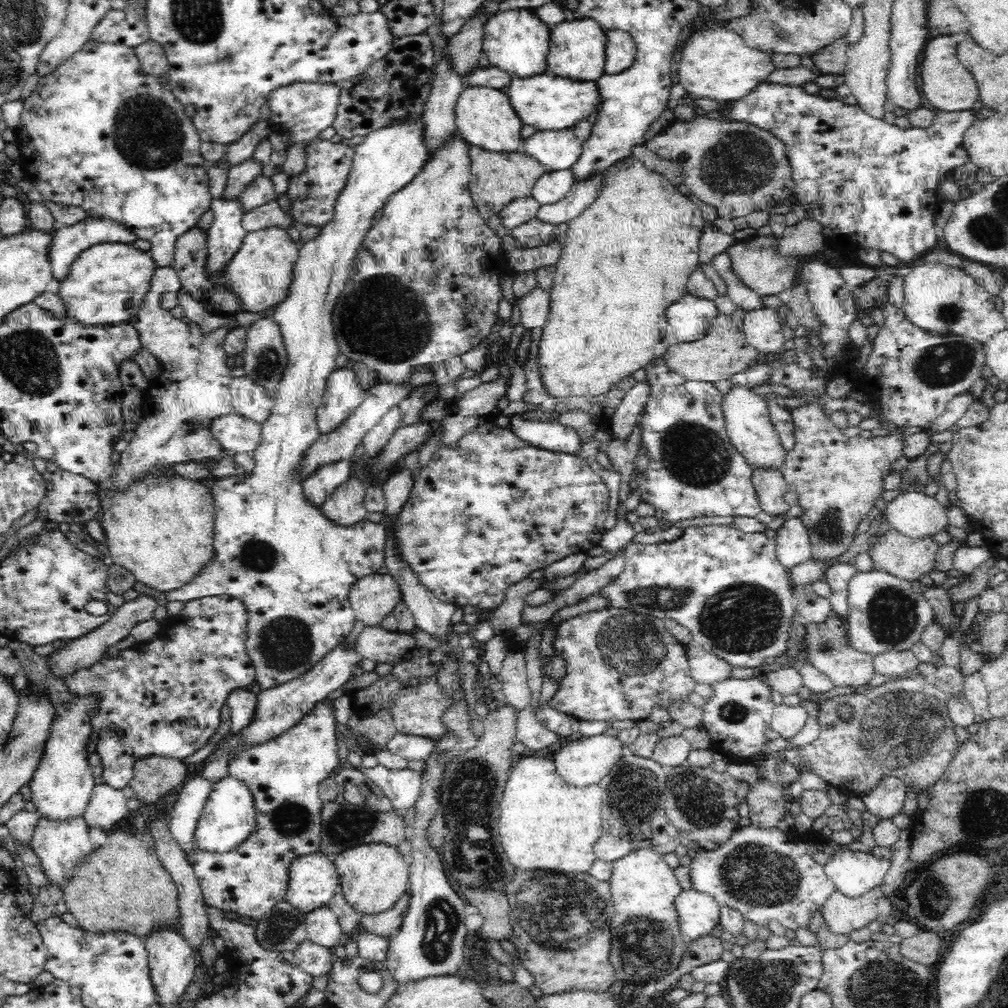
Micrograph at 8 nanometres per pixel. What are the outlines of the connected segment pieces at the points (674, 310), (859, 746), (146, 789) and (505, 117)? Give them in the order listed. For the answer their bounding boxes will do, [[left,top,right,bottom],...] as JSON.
[[665,293,718,343],[785,676,961,796],[129,757,186,804],[456,86,525,154]]

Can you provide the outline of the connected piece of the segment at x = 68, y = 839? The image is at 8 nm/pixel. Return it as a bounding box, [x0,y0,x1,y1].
[30,815,94,889]

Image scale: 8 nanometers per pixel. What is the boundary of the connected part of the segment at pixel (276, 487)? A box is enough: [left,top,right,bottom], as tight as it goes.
[165,117,427,690]

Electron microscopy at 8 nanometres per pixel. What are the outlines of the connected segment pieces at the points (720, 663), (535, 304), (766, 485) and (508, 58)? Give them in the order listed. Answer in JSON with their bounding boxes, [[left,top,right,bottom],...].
[[685,642,733,685],[518,286,551,330],[753,467,788,516],[483,9,551,77]]

